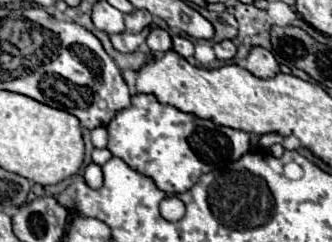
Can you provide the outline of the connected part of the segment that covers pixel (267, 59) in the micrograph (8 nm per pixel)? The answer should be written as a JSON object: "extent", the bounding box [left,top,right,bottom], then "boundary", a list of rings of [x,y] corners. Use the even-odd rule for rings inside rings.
{"extent":[246,48,280,78],"boundary":[[[252,48],[246,58],[246,70],[258,78],[272,78],[280,72],[280,66],[266,48]]]}

